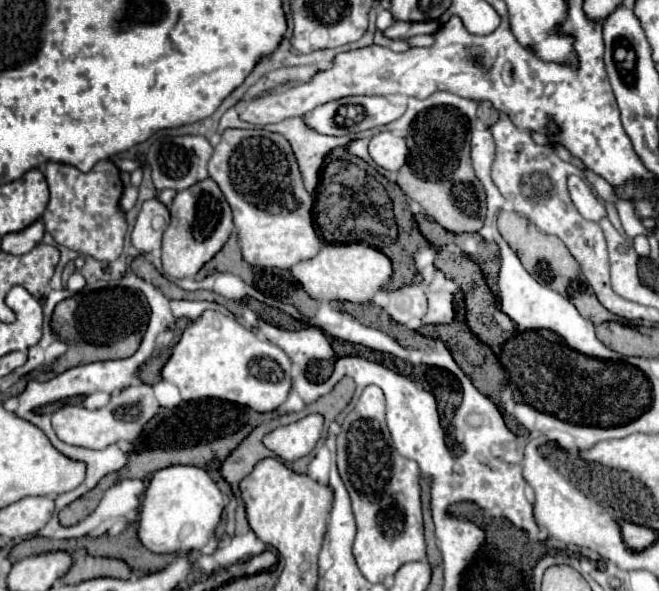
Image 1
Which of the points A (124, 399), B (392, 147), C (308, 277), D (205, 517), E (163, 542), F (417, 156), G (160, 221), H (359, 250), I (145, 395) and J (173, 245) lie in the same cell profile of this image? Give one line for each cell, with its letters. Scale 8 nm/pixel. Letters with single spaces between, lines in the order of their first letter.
A I
B
C H
D E
F
G
J

